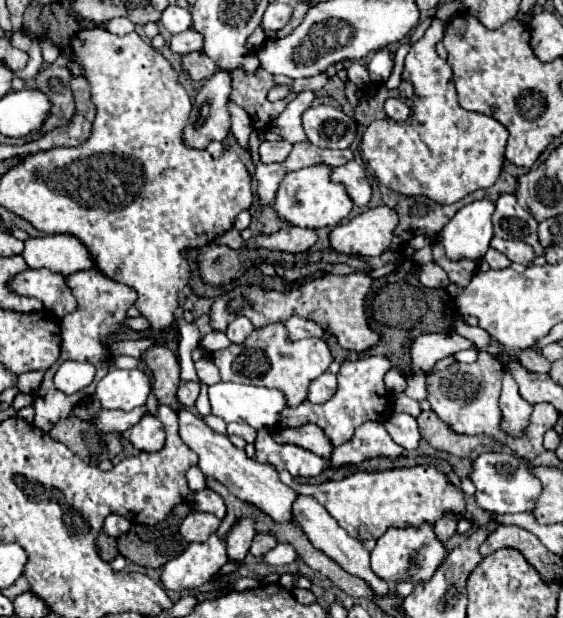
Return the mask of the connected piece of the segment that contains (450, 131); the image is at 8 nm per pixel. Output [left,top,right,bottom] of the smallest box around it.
[361,18,509,204]

